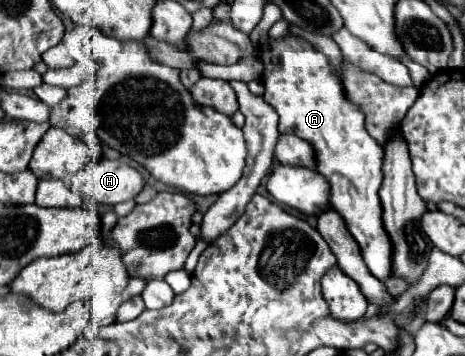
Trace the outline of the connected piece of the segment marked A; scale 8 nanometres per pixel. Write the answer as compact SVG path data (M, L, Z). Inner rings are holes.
M284 36L270 40L268 50L262 52L258 60L264 64L264 100L278 112L280 132L296 134L312 144L316 152L316 172L330 184L330 204L340 212L358 242L370 274L378 280L390 278L392 244L382 226L382 204L378 198L382 184L382 148L366 132L362 110L348 100L328 56L312 48L304 38ZM310 64L314 64L314 70L308 70Z

